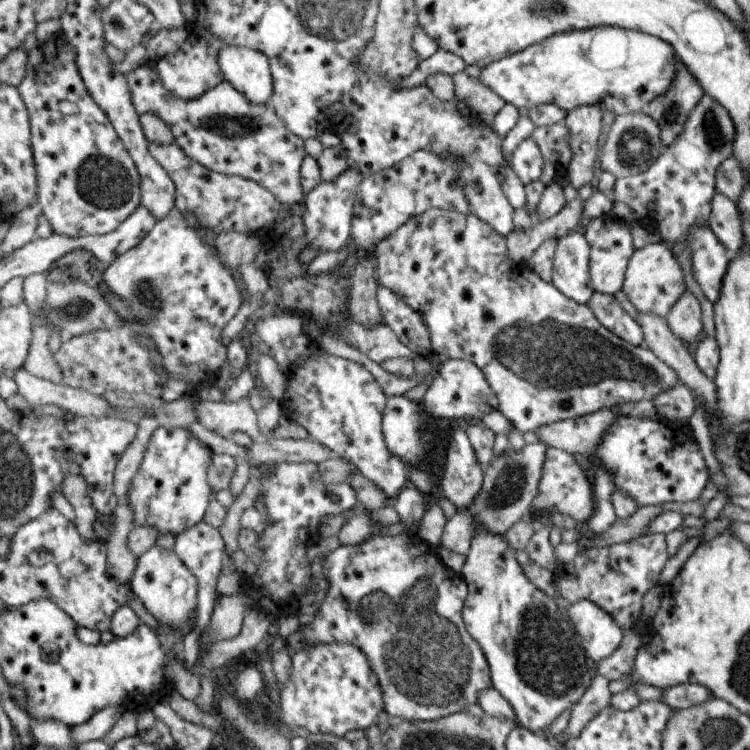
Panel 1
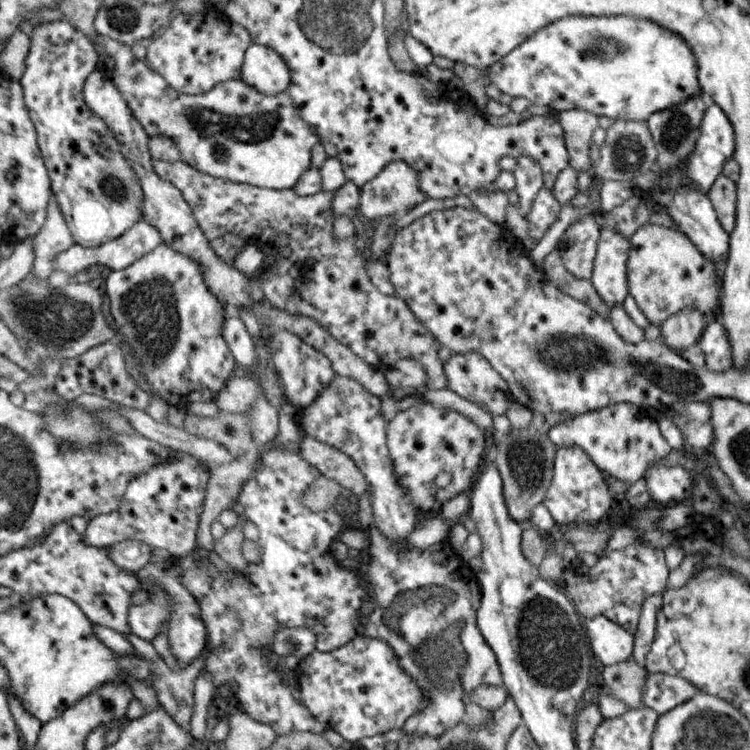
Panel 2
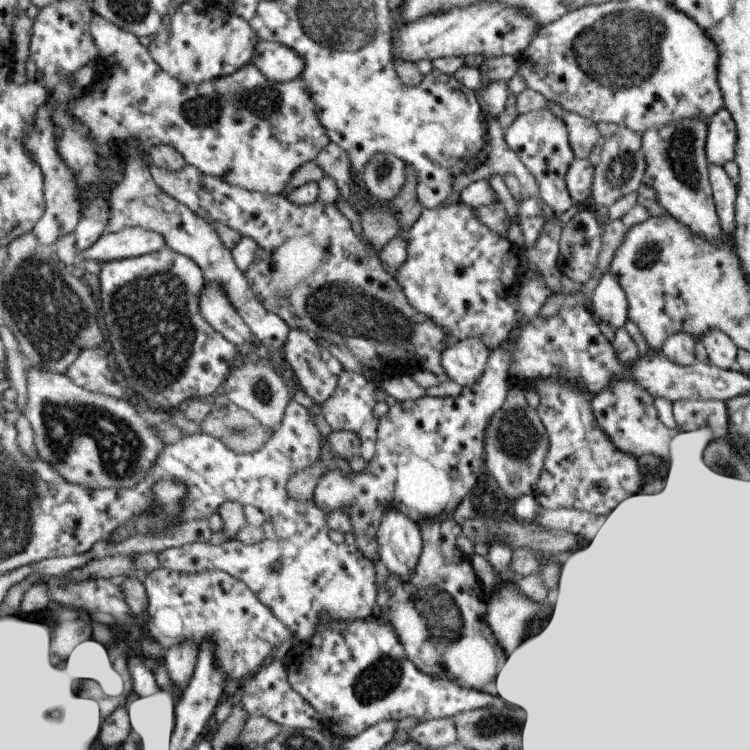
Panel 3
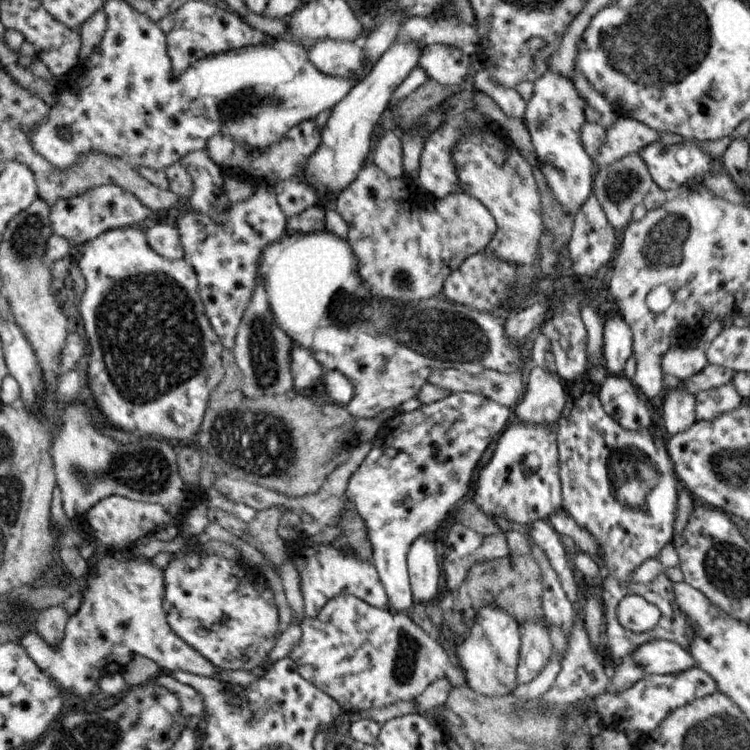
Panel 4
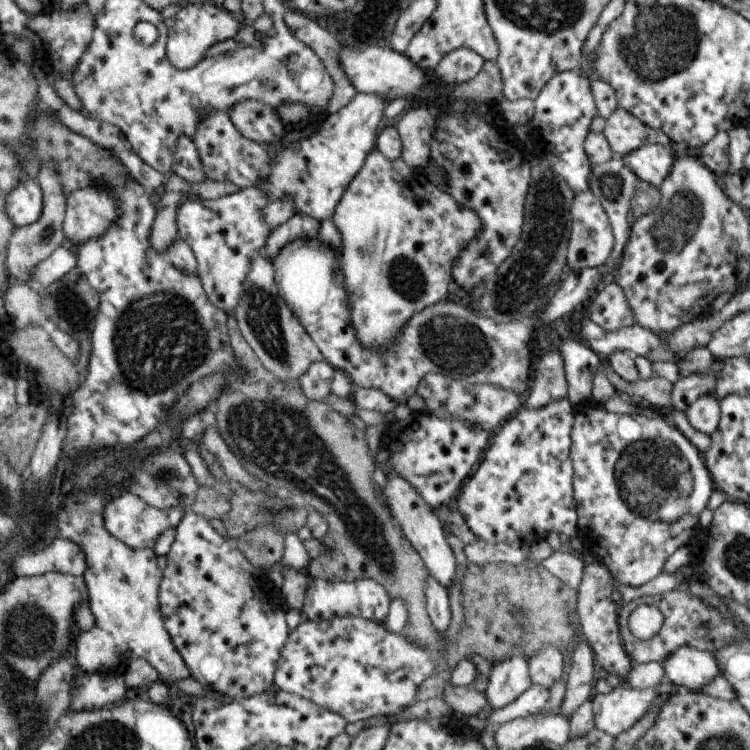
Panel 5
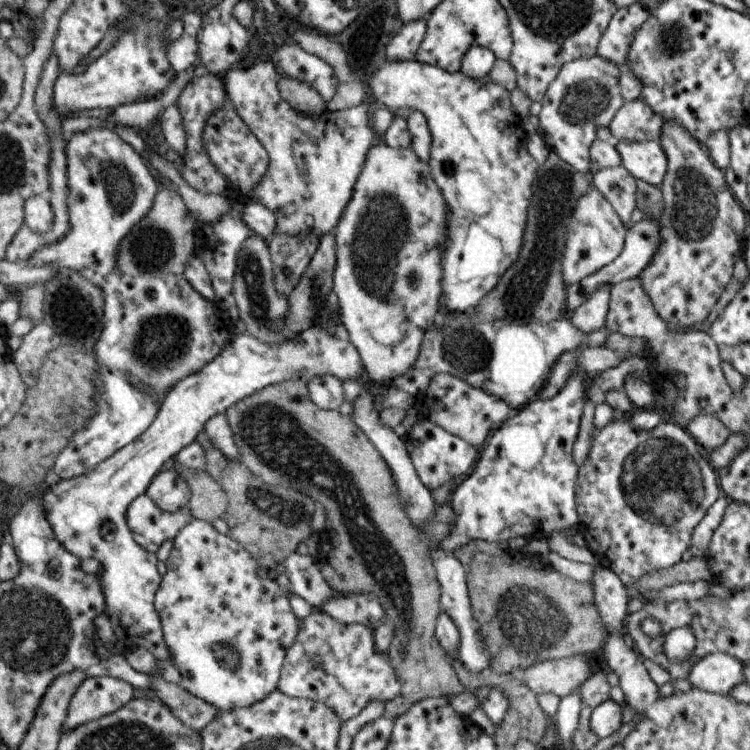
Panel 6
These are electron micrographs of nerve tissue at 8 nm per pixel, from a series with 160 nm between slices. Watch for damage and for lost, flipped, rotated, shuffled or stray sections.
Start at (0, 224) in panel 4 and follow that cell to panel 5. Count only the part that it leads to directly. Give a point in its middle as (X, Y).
(26, 202)

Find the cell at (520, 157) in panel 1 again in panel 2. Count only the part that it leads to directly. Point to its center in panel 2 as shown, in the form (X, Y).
(527, 175)

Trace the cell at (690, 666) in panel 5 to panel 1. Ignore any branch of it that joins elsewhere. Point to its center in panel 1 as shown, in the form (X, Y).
(600, 635)

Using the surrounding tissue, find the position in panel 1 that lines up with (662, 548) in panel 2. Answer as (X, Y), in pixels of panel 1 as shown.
(663, 543)

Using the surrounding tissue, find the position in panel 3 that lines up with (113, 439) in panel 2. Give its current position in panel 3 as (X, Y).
(113, 437)

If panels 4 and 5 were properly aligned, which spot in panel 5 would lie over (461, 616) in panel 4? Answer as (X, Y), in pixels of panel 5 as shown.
(465, 624)

